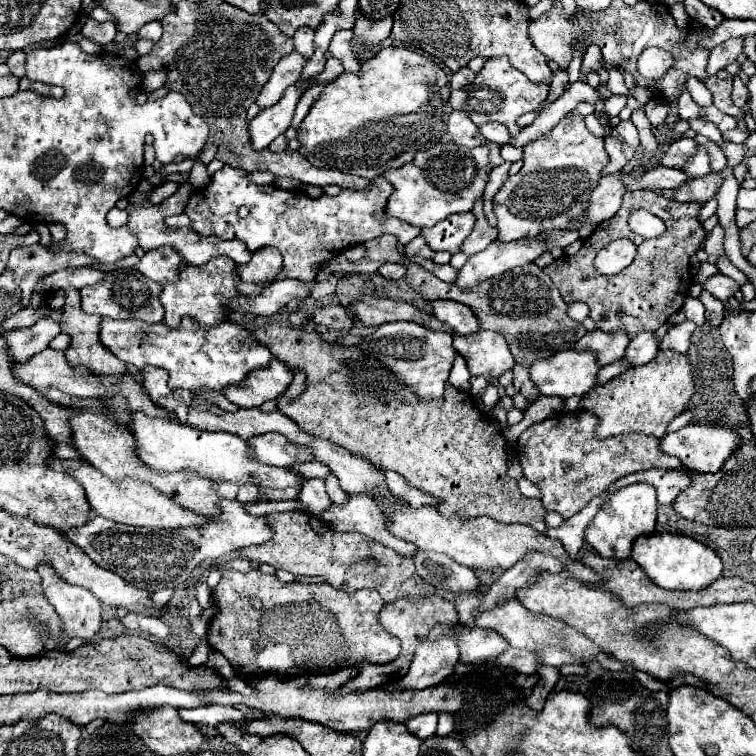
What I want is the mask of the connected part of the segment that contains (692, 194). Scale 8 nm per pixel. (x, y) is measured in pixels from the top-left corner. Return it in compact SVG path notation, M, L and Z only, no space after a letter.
M709 173L705 177L691 179L691 181L687 181L687 185L683 185L683 189L673 191L673 199L681 201L681 203L697 201L697 203L703 205L715 195L715 191L719 189L721 181L723 181L723 177L717 175L717 173Z

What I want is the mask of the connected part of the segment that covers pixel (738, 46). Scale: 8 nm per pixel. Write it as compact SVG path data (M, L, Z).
M743 37L739 39L727 39L725 43L717 45L715 49L711 49L709 55L709 65L707 65L707 73L717 73L721 69L725 69L729 63L733 63L741 53L743 53Z

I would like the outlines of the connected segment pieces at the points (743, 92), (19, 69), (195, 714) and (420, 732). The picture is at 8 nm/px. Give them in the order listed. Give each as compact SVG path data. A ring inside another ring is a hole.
M735 75L735 81L733 81L733 103L737 107L743 107L747 103L747 87L743 85L739 75Z
M15 51L9 59L7 59L7 67L11 69L11 73L15 77L25 77L25 53L23 51Z
M203 705L195 709L179 709L179 717L197 727L211 727L211 729L221 721L239 721L241 717L247 719L239 709L225 707L225 705Z
M423 713L423 715L409 719L405 725L419 739L427 739L427 737L433 737L437 731L437 715L435 713Z

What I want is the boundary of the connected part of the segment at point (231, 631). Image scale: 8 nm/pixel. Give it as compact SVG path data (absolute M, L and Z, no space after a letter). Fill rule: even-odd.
M251 569L249 573L239 573L239 571L223 571L223 577L219 585L213 589L213 601L217 605L215 617L211 619L209 627L209 645L217 651L221 651L231 665L236 667L239 677L247 683L244 669L253 675L263 675L263 673L285 673L285 669L291 667L295 661L295 675L299 673L309 673L309 657L311 657L311 675L315 673L331 673L335 669L343 667L353 667L361 663L391 663L399 651L401 643L397 637L387 633L379 625L379 611L383 609L383 599L379 597L377 591L371 589L361 589L353 595L343 593L339 589L333 589L327 583L281 583L275 575L261 573L259 569ZM257 595L263 601L263 607L255 611L249 605L249 597Z

